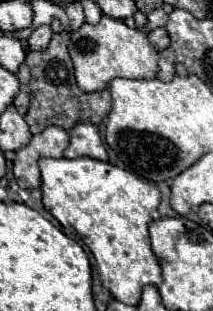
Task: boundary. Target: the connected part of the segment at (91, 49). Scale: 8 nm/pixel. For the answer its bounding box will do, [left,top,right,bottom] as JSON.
[68,16,158,92]

